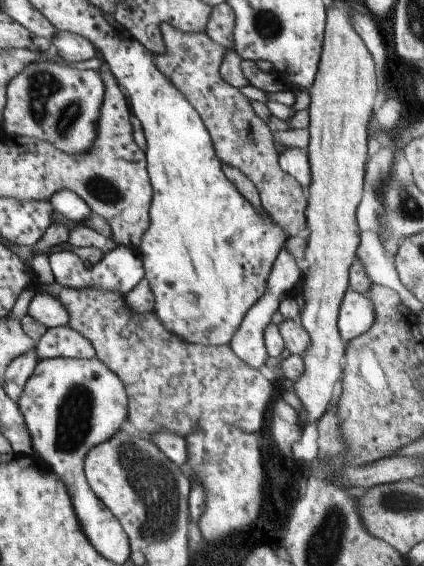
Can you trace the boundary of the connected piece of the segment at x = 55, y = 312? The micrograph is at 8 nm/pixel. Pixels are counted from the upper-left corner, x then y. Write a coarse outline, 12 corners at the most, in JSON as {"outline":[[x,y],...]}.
{"outline":[[48,291],[36,293],[28,314],[47,328],[71,321],[66,305]]}

